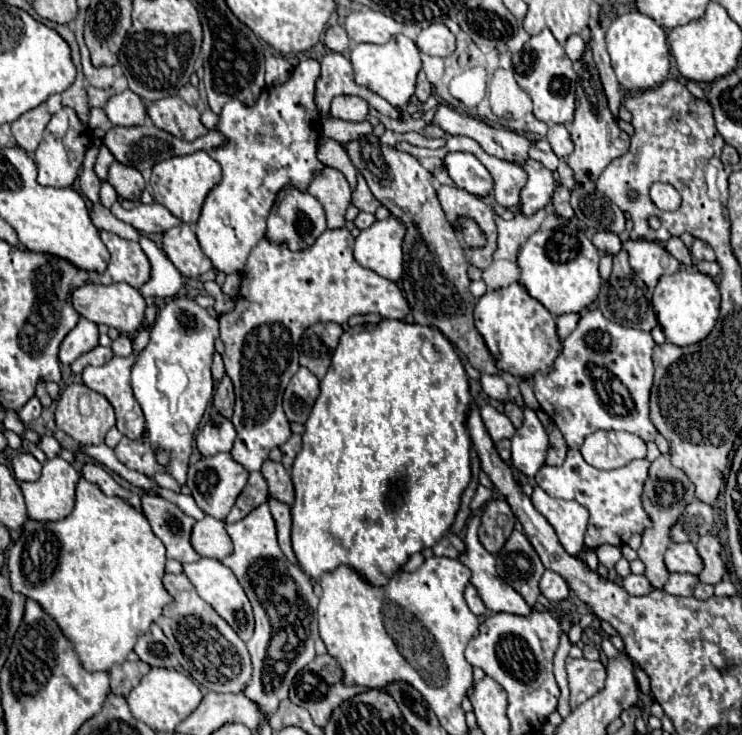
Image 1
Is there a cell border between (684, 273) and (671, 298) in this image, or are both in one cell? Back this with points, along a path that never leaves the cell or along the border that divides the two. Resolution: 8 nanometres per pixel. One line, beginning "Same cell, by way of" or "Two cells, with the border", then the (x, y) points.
Same cell, by way of (683, 291)

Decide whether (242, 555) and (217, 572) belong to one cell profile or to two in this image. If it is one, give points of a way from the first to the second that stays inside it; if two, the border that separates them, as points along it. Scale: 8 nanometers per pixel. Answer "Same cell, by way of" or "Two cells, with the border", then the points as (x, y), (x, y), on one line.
Two cells, with the border (223, 561), (223, 564), (228, 566), (237, 577), (237, 580), (239, 580), (239, 584), (241, 584), (247, 598), (250, 600), (254, 614)

